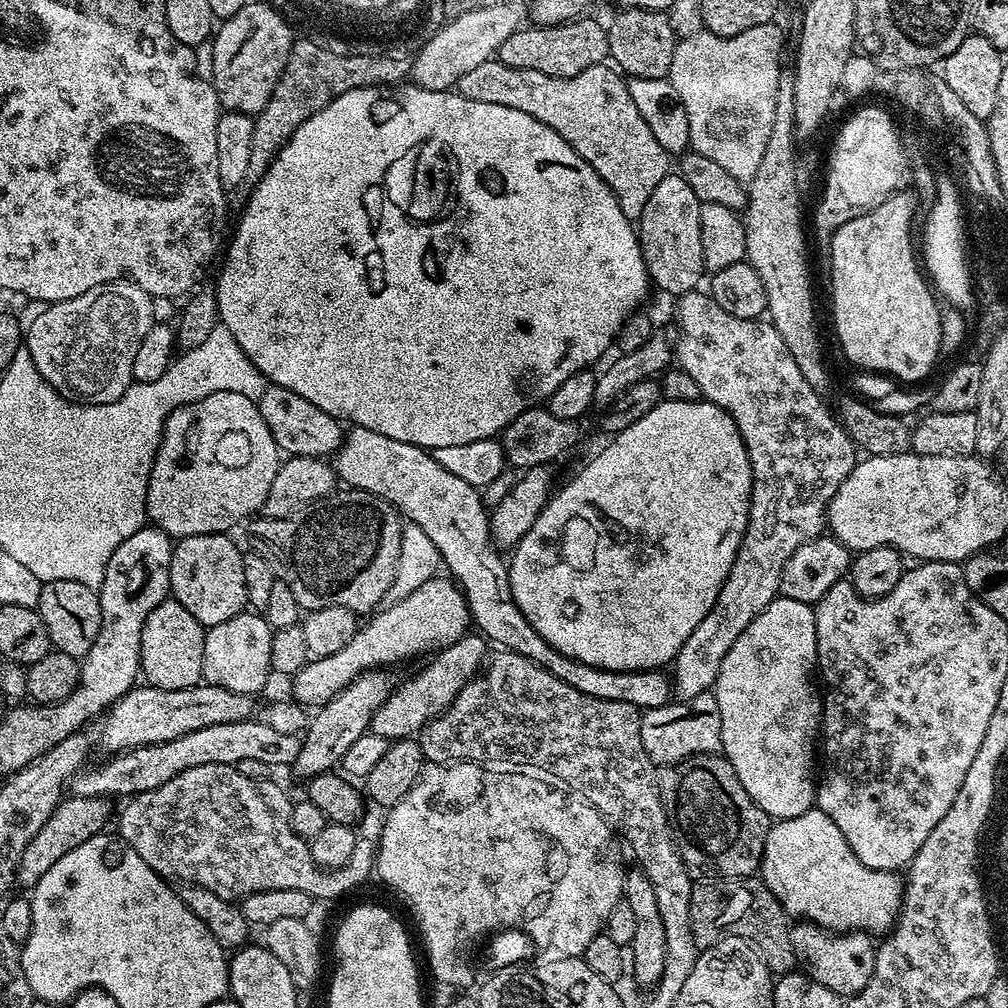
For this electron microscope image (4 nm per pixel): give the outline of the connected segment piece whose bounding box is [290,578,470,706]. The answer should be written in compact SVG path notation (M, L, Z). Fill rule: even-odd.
M435 578L422 583L405 600L397 600L396 603L381 607L372 618L369 624L361 623L357 627L354 638L350 638L350 642L346 642L342 650L309 659L308 664L302 666L296 676L291 677L291 699L305 706L325 704L342 690L346 690L346 686L354 683L364 672L384 670L392 666L388 664L420 656L423 652L439 650L462 639L470 628L464 594L448 578Z

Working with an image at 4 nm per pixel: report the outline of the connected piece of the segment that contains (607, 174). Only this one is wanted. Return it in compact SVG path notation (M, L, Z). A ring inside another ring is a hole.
M493 58L462 74L455 91L470 98L470 102L494 102L494 106L510 106L510 110L522 110L522 114L530 114L530 118L538 118L538 122L546 122L550 130L562 134L562 138L574 146L576 153L590 162L590 166L594 166L602 182L610 186L618 206L622 208L622 214L626 214L626 218L633 222L639 221L642 210L646 210L646 202L650 194L654 194L654 186L670 175L670 153L658 146L658 138L654 138L650 126L646 126L646 118L642 118L638 106L634 106L628 80L607 63L590 66L590 70L582 70L582 74L574 74L570 78L558 78L542 74L539 70L518 70L514 66L506 66L499 58Z

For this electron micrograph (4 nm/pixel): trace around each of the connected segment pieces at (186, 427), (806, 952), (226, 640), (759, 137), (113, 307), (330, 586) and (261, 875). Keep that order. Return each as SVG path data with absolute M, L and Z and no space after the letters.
M219 392L210 394L205 400L183 404L169 414L164 423L164 432L160 436L160 445L156 451L156 461L152 463L152 473L148 479L148 493L146 502L148 503L148 520L155 527L167 532L173 538L183 538L186 536L215 536L227 533L228 528L235 526L239 520L247 521L255 517L263 509L266 502L266 494L270 494L270 485L274 482L274 474L278 474L282 463L282 453L277 448L266 422L262 422L262 414L257 401L251 400L246 394L241 392Z
M804 922L793 923L790 927L790 946L794 946L799 971L826 986L826 990L834 990L834 994L842 998L851 998L866 990L866 982L870 982L874 974L876 961L877 945L874 940L872 944L872 940L871 935L856 930L847 934L833 934Z
M252 610L239 612L234 618L207 629L204 634L202 658L203 683L222 686L235 692L260 694L272 672L270 642L273 631L264 621L263 615Z
M775 23L754 26L737 36L716 36L713 32L700 30L697 36L688 36L685 40L683 37L674 50L674 62L667 75L667 79L671 80L674 90L678 90L678 98L682 98L682 106L686 106L686 118L690 118L691 151L706 154L706 158L711 158L713 162L719 162L725 170L734 174L734 178L738 178L742 182L754 178L754 173L757 172L758 165L762 162L762 153L766 151L766 138L770 138L770 126L774 122L774 102L778 90L778 78L782 71L782 65L779 64L780 32L776 27Z
M117 278L110 284L94 286L73 300L58 300L41 307L44 309L33 318L32 325L26 328L26 347L30 350L30 358L34 358L38 374L42 374L45 382L59 396L65 396L77 404L114 402L134 383L134 354L138 354L142 338L146 338L152 329L152 304L153 297L143 292L137 284Z
M359 488L337 490L331 496L299 508L286 518L256 518L251 524L253 534L264 543L263 551L270 557L277 577L290 586L294 598L298 598L298 606L305 613L317 612L326 606L342 606L363 614L371 613L385 603L398 570L405 521L400 511L380 496L361 492Z
M207 764L206 766L190 766L190 770L182 770L182 774L178 774L174 778L170 778L170 782L162 782L162 786L158 786L154 790L146 790L139 792L137 796L131 797L127 801L128 804L124 809L119 809L118 820L120 816L120 829L118 835L121 840L134 850L134 854L138 854L138 858L142 858L142 862L146 862L146 866L150 866L150 870L154 870L158 875L163 876L169 882L180 880L181 885L197 884L206 890L210 890L214 894L218 894L218 898L223 900L231 900L233 902L243 901L244 897L250 894L258 894L262 890L302 890L306 894L310 894L317 901L320 900L336 900L339 896L344 896L347 892L355 890L359 884L364 884L374 872L374 848L368 845L364 838L357 839L354 846L354 854L349 864L343 864L341 868L323 869L319 864L314 862L312 857L312 849L309 841L304 840L292 829L292 806L293 801L288 800L288 796L274 782L275 779L255 780L254 778L246 778L246 774L242 774L236 769L235 764Z

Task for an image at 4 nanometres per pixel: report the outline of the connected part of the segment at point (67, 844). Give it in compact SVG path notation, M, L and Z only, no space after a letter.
M69 795L62 799L50 814L50 818L46 820L45 825L38 830L38 834L35 834L33 840L26 846L16 868L15 879L20 884L21 882L28 884L27 886L36 885L42 878L42 874L46 874L46 870L50 870L50 866L54 866L54 862L62 858L62 854L70 854L70 850L82 846L82 842L101 835L107 829L104 827L107 826L108 819L111 816L113 819L112 804L111 799L102 796Z

